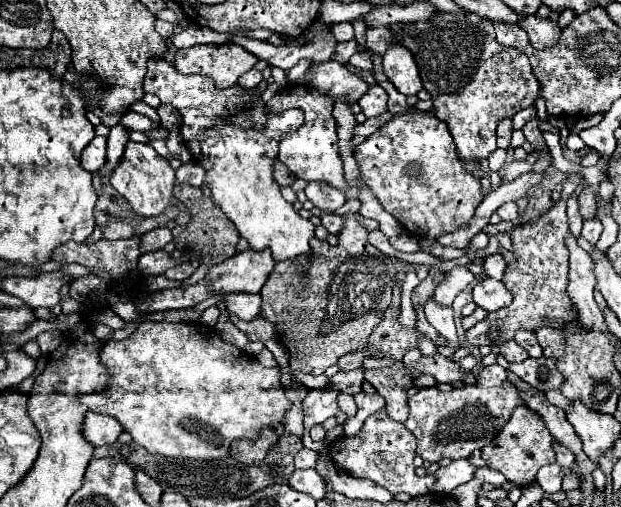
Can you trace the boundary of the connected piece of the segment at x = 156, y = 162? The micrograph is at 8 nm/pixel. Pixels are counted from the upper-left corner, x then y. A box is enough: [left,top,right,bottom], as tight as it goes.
[110,141,176,217]

